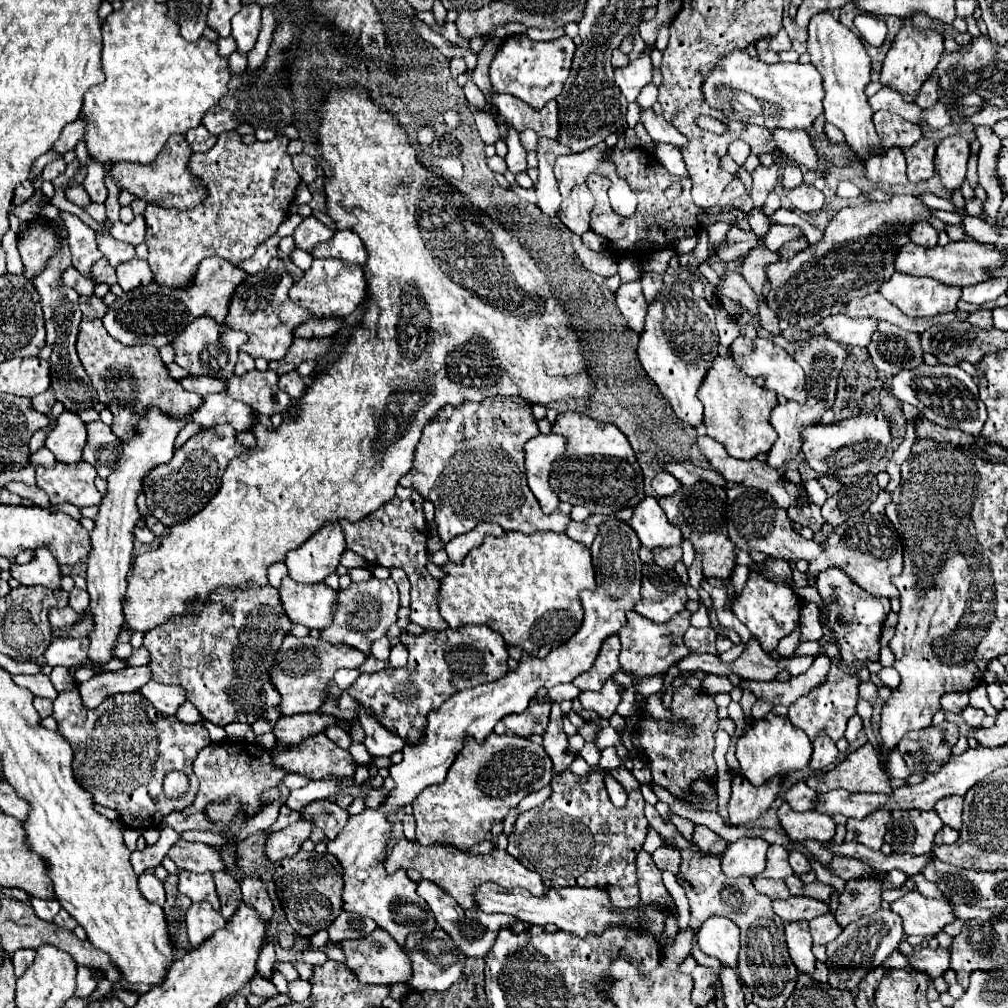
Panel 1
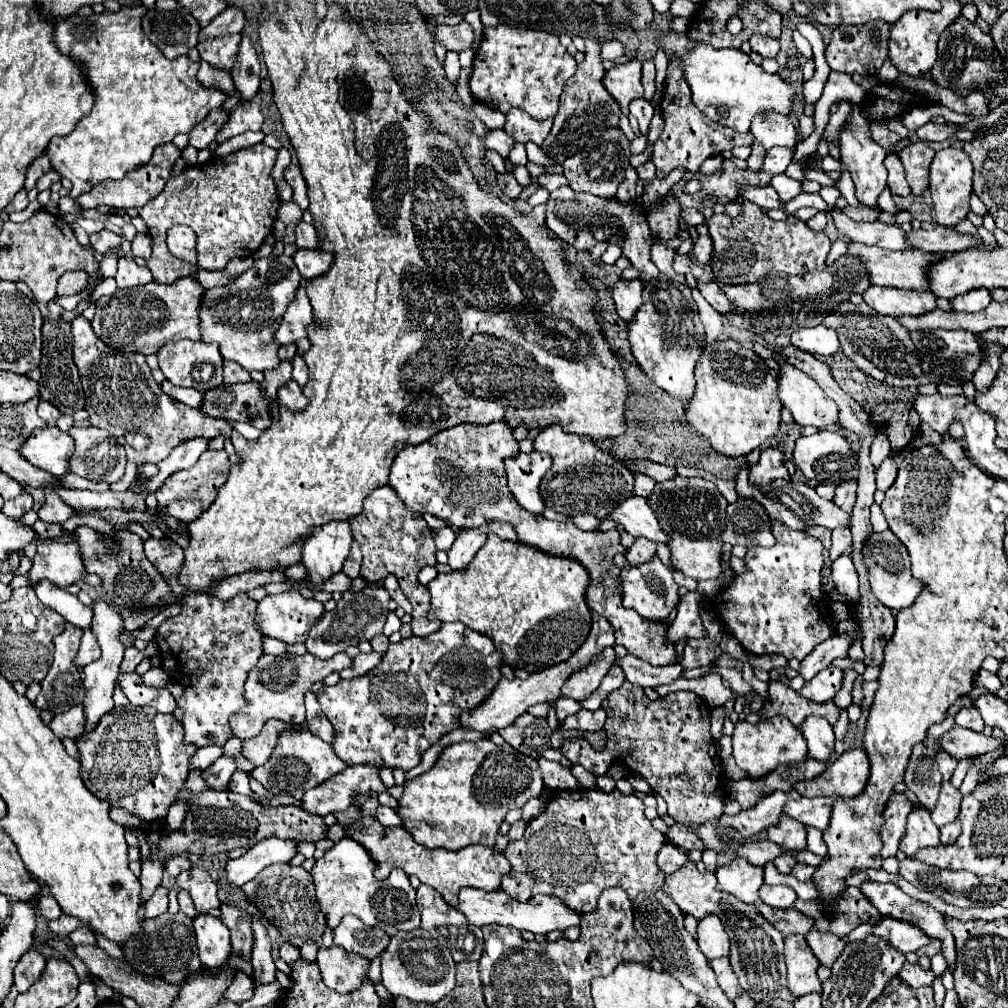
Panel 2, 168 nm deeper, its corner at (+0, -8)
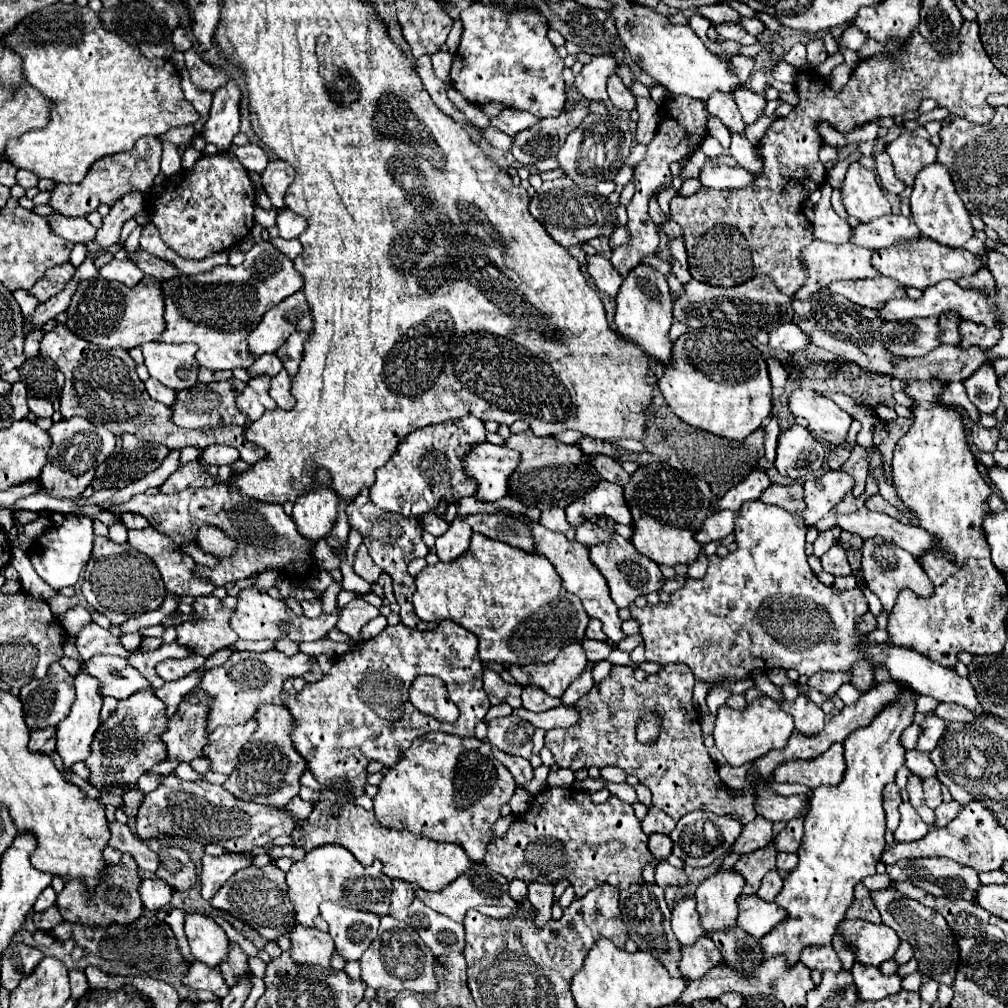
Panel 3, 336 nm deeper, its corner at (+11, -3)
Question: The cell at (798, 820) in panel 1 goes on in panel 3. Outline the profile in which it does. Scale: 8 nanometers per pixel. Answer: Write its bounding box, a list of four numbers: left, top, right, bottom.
[730,816,772,854]

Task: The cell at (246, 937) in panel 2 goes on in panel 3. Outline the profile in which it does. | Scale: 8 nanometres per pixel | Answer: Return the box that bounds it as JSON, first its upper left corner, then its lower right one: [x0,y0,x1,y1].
[220,944,248,988]

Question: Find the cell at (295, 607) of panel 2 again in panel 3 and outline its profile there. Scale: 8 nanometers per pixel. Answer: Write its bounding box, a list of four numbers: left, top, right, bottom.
[230,570,382,642]

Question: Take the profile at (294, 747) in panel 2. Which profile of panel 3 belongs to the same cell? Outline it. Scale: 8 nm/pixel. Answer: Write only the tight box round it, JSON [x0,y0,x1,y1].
[222,704,306,808]

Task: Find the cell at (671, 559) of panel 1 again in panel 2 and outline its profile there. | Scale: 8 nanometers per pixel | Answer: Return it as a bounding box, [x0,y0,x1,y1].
[625,539,657,565]

